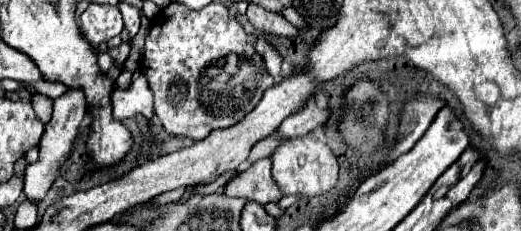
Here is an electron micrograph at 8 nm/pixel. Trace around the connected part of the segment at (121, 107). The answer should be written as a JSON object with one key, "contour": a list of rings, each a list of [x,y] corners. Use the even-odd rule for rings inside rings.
{"contour":[[[141,71],[133,73],[133,83],[127,91],[115,89],[111,93],[111,109],[113,117],[119,121],[131,119],[135,115],[145,115],[147,119],[153,117],[153,95]]]}

